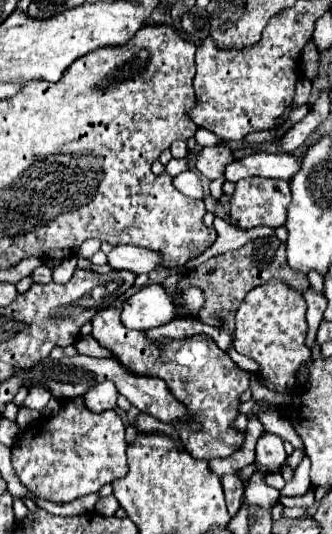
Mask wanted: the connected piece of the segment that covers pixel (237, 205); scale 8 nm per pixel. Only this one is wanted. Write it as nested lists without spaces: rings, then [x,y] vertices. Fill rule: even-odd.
[[[250,177],[236,183],[230,215],[240,229],[252,229],[258,225],[282,227],[288,205],[288,181]]]

